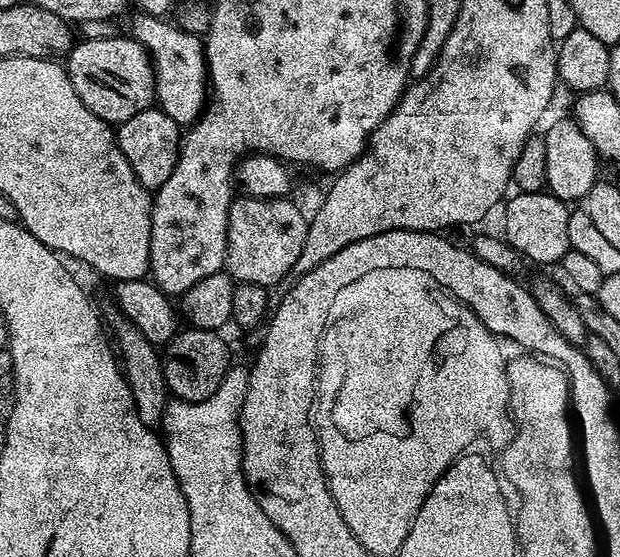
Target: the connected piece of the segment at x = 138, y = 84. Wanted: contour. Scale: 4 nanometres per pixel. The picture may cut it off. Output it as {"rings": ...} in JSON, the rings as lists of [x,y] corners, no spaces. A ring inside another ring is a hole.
{"rings":[[[119,34],[81,39],[70,48],[64,65],[84,106],[111,126],[117,126],[138,112],[149,109],[155,101],[156,71],[153,62],[132,36]]]}

